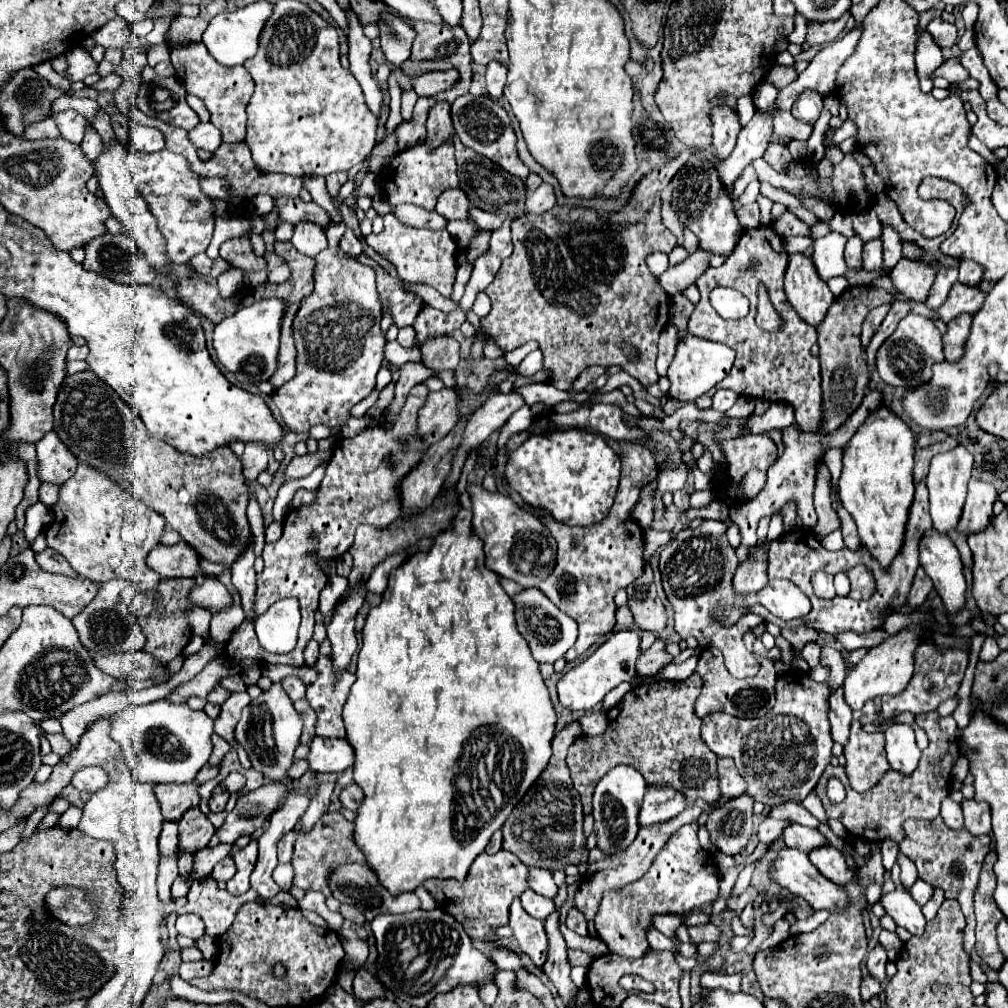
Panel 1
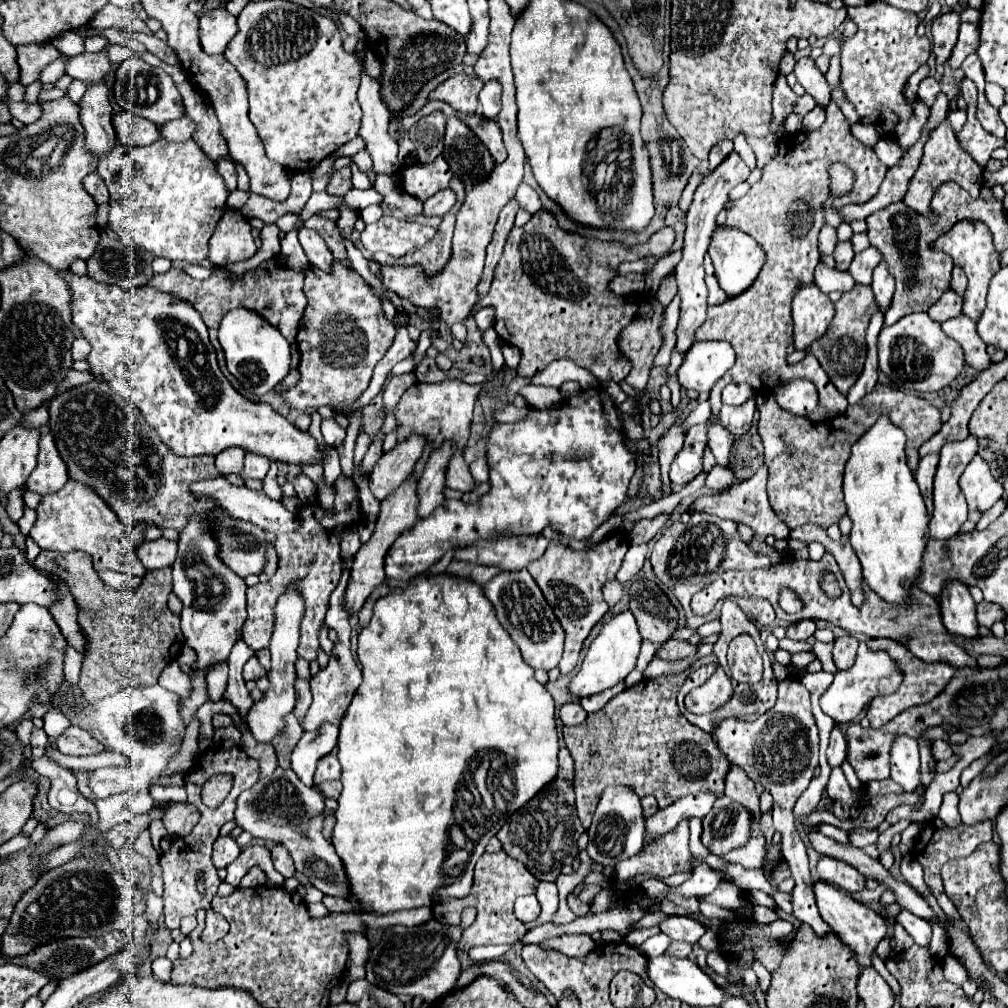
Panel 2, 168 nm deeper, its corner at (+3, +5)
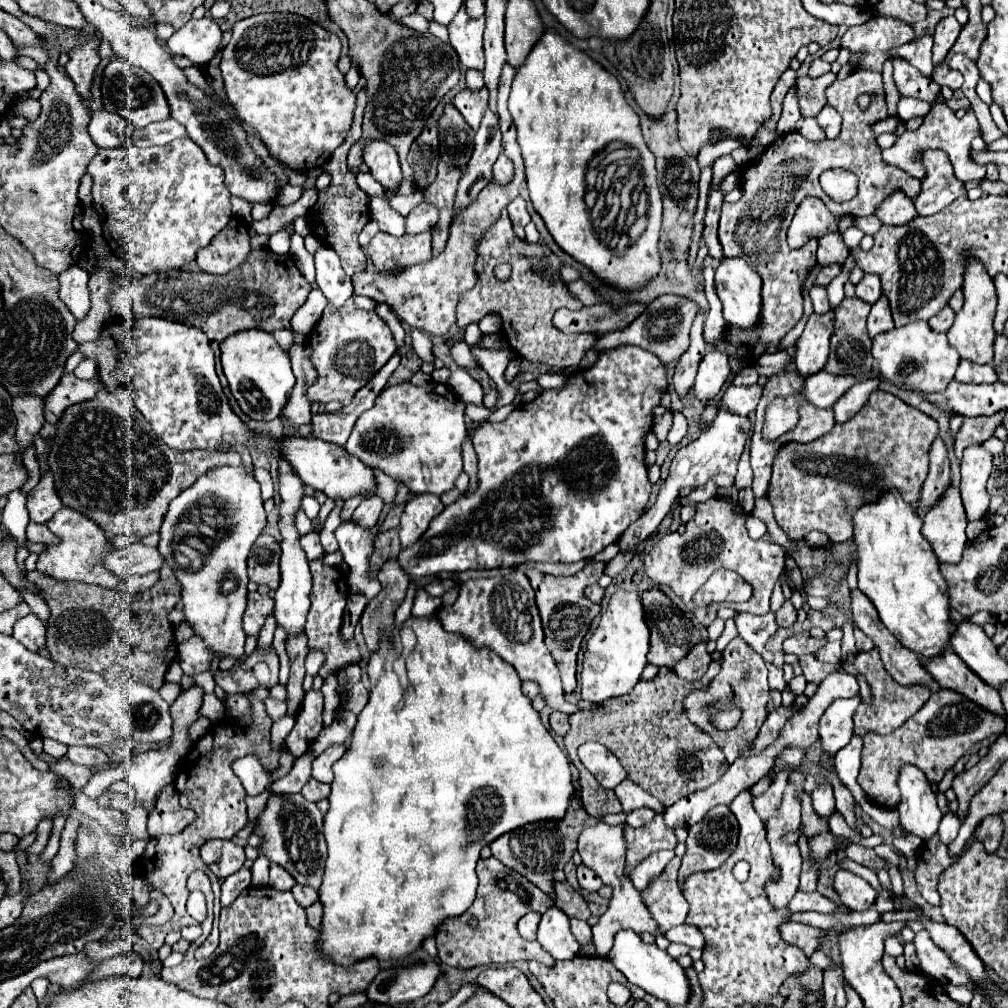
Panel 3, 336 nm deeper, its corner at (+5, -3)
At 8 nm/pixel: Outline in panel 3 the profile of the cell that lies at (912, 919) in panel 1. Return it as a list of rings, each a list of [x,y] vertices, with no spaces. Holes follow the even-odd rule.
[[[922,930],[922,932],[918,932],[918,934],[914,936],[914,946],[916,946],[918,960],[920,960],[920,968],[922,968],[922,972],[924,972],[926,976],[936,978],[936,980],[938,980],[940,976],[946,976],[952,984],[964,984],[964,986],[974,988],[974,986],[970,984],[966,972],[960,970],[960,968],[956,968],[956,966],[948,960],[948,956],[932,942],[932,938],[928,936],[926,930]]]

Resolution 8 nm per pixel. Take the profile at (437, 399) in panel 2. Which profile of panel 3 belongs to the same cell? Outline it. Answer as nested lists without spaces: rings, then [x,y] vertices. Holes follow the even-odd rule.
[[[402,382],[384,390],[376,398],[376,404],[360,416],[346,450],[366,466],[380,468],[388,476],[404,480],[414,494],[432,492],[440,496],[454,488],[462,472],[462,444],[468,432],[464,408],[466,404],[454,396],[448,384],[428,382],[414,386]]]

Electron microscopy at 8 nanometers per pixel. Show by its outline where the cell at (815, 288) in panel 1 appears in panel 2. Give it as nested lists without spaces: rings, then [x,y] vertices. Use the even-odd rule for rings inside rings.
[[[816,284],[810,286],[802,286],[798,288],[794,302],[792,302],[792,318],[794,318],[794,348],[796,350],[806,350],[814,340],[822,338],[826,328],[830,326],[834,316],[834,304],[830,302],[830,298],[822,292],[818,292]]]

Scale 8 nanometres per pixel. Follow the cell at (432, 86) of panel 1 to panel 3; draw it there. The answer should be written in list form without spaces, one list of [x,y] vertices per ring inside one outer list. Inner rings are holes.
[[[464,88],[452,98],[452,104],[464,116],[464,120],[474,130],[478,130],[482,114],[484,114],[484,110],[488,106],[488,88],[482,88],[478,92],[470,92],[468,88]]]

